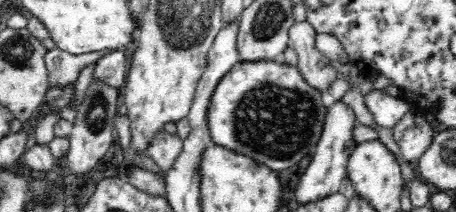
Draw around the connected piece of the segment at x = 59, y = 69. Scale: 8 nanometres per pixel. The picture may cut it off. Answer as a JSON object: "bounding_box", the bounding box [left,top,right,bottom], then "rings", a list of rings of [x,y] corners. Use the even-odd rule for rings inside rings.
{"bounding_box":[45,47,111,91],"rings":[[[58,47],[48,50],[45,55],[47,67],[47,87],[57,87],[59,91],[68,89],[72,83],[76,83],[84,67],[92,65],[94,61],[103,55],[111,53],[110,49],[104,51],[94,51],[94,53],[84,53],[82,55],[72,55]]]}

